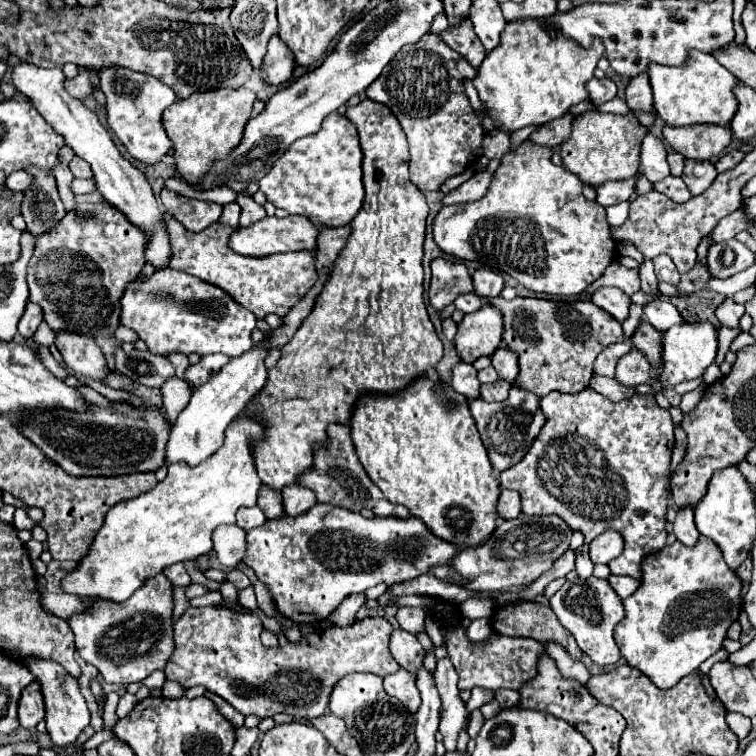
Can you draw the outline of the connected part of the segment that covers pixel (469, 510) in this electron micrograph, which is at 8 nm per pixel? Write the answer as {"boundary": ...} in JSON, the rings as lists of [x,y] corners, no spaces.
{"boundary":[[[429,369],[425,377],[417,377],[407,391],[395,393],[389,401],[385,401],[385,397],[361,397],[357,409],[353,409],[351,439],[369,479],[391,503],[405,505],[411,515],[423,519],[437,537],[459,547],[477,547],[487,541],[497,527],[499,517],[495,505],[501,491],[467,401],[469,399],[461,397],[435,369]]]}

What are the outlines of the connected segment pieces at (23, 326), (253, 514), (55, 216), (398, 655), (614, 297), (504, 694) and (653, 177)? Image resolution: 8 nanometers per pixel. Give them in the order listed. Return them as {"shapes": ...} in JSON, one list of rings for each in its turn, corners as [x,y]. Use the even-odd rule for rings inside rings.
{"shapes":[[[[29,301],[29,305],[25,307],[25,313],[23,313],[21,321],[19,321],[19,335],[21,335],[21,337],[33,337],[33,333],[35,333],[35,329],[39,327],[41,321],[43,321],[41,307]]],[[[255,505],[255,507],[241,507],[237,511],[237,525],[245,531],[253,529],[253,527],[259,527],[267,521],[267,517],[263,515],[263,511]]],[[[33,165],[23,171],[33,177],[33,183],[23,191],[21,215],[27,223],[27,231],[33,237],[39,237],[59,219],[63,219],[67,211],[63,207],[63,201],[59,199],[53,171],[33,169]]],[[[395,629],[391,633],[389,649],[391,649],[391,655],[395,657],[395,661],[409,673],[415,673],[419,667],[423,667],[425,649],[411,633],[405,633],[403,629]]],[[[601,287],[593,293],[593,303],[601,309],[605,309],[609,315],[613,315],[619,323],[623,323],[629,317],[629,305],[631,297],[625,295],[617,287]]],[[[495,691],[495,699],[499,701],[499,705],[505,707],[515,707],[519,703],[519,693],[517,691]]],[[[651,133],[641,143],[641,171],[651,183],[657,183],[669,175],[667,153],[665,153],[663,141]]]]}

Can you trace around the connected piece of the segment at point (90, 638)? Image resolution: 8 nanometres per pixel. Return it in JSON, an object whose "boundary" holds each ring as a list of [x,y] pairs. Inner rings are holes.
{"boundary":[[[163,573],[145,581],[133,597],[125,603],[93,601],[93,605],[69,619],[75,631],[75,645],[79,655],[95,665],[107,683],[129,685],[145,679],[155,669],[163,669],[173,653],[173,623],[171,623],[171,583]]]}

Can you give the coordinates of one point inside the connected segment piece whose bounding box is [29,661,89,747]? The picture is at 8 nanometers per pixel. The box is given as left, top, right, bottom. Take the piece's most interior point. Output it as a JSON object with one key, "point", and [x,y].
{"point":[67,715]}

